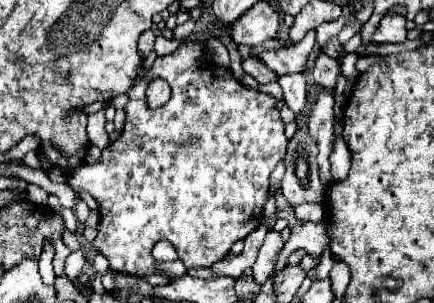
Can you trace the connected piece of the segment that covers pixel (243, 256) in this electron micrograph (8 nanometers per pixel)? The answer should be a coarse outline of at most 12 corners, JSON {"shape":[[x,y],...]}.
{"shape":[[262,225],[246,237],[240,255],[226,255],[212,269],[188,271],[190,277],[234,277],[254,265],[258,247],[270,231]]}

